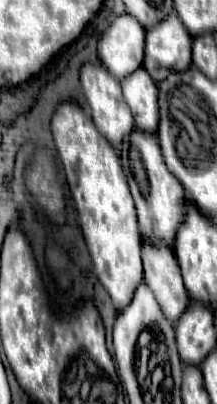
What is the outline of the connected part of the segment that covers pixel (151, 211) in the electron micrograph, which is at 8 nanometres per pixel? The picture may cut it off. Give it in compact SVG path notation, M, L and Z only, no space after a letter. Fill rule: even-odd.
M134 129L134 133L130 133L130 145L134 145L140 151L144 169L148 173L148 183L150 183L148 193L144 195L140 191L138 183L134 181L132 171L126 169L128 183L130 183L130 191L132 191L132 197L134 197L134 203L136 203L136 211L138 211L140 235L142 235L142 239L164 241L164 243L172 245L174 243L176 229L178 229L178 225L184 219L184 207L182 207L184 205L184 189L182 189L180 181L168 171L168 167L164 163L164 157L162 157L162 151L160 151L160 145L158 145L158 139L156 139L154 133L142 133L142 131Z

